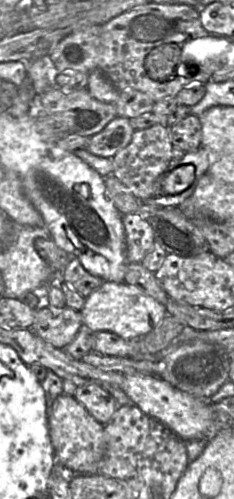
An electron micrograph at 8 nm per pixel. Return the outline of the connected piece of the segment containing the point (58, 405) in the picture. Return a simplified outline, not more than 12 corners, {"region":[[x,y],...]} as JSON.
{"region":[[74,396],[53,402],[49,436],[57,463],[96,474],[104,425]]}

